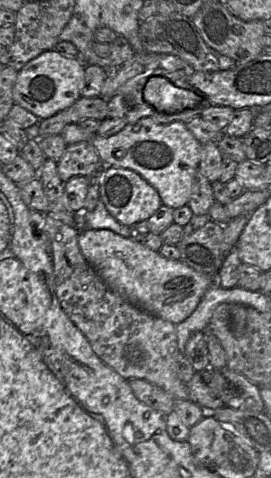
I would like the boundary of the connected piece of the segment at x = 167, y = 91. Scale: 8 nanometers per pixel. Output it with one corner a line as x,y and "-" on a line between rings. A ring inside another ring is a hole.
150,77
143,90
144,100
165,113
176,113
196,108
200,97
194,92
178,88
163,77

